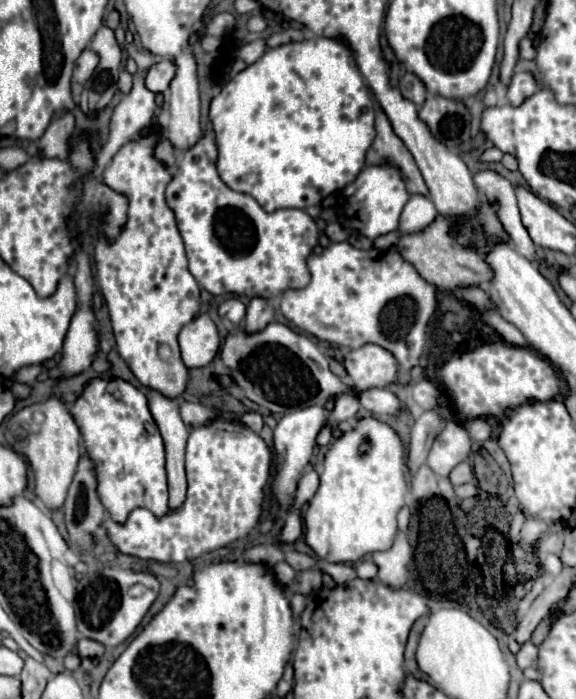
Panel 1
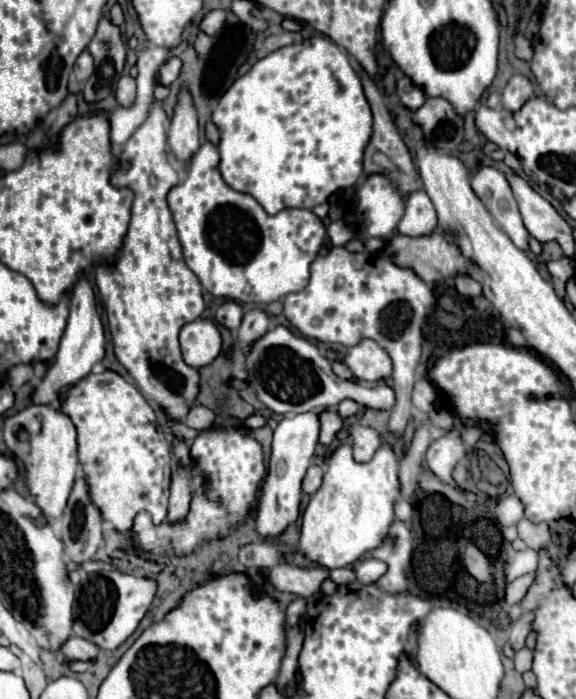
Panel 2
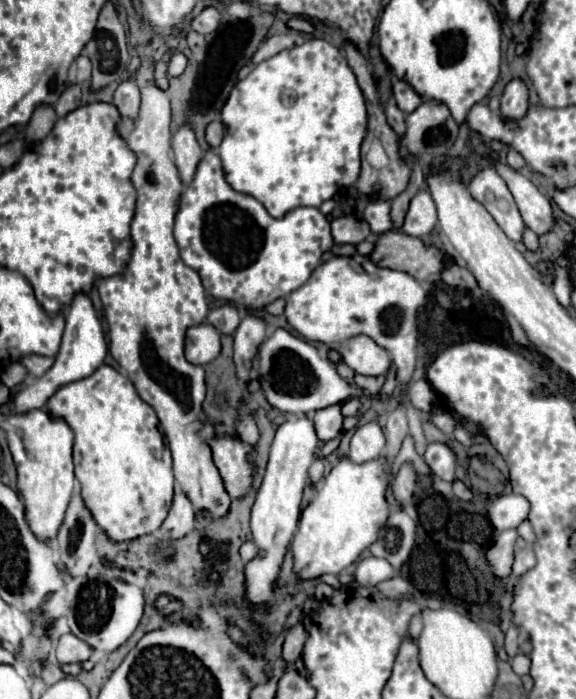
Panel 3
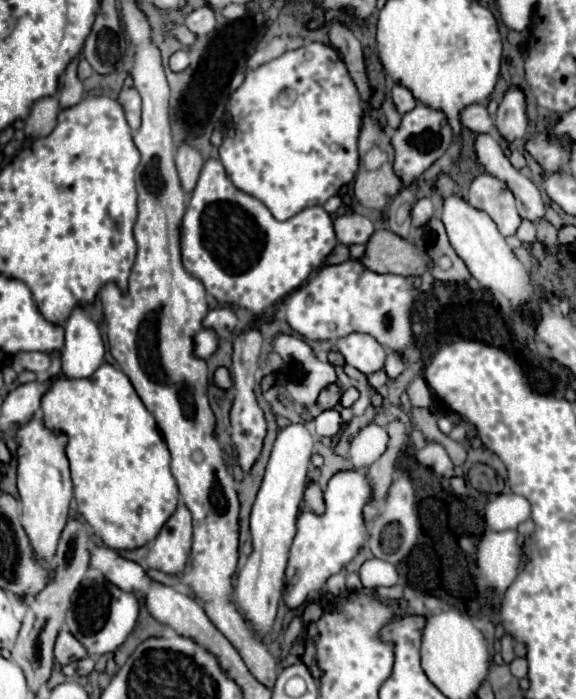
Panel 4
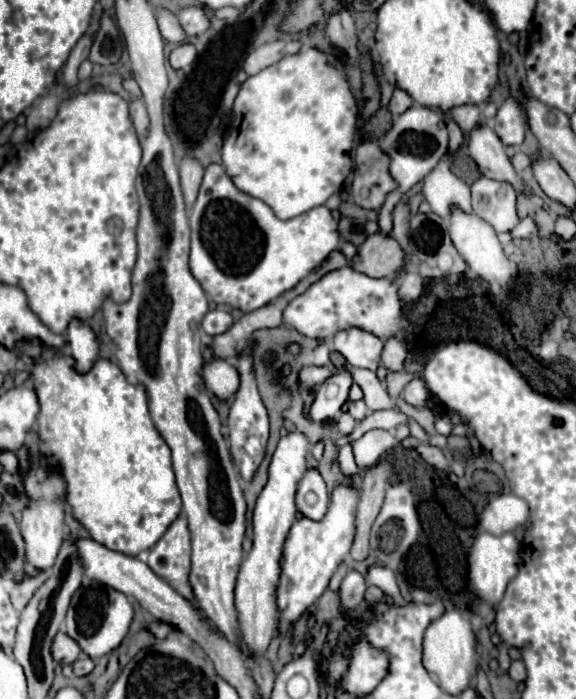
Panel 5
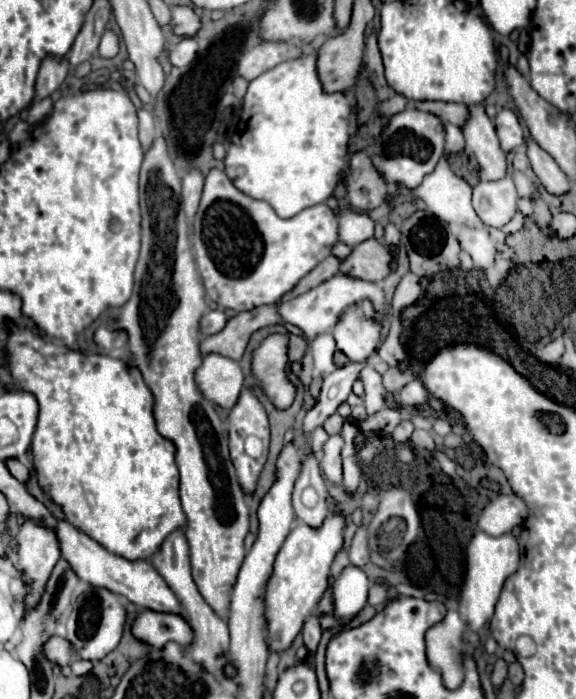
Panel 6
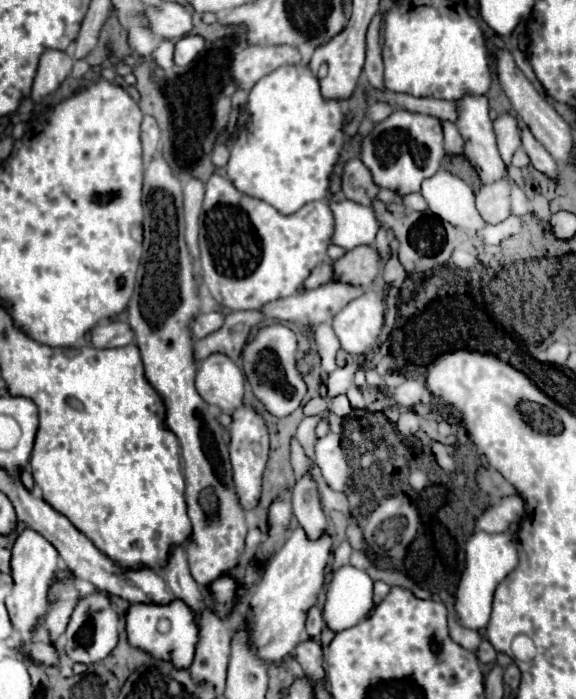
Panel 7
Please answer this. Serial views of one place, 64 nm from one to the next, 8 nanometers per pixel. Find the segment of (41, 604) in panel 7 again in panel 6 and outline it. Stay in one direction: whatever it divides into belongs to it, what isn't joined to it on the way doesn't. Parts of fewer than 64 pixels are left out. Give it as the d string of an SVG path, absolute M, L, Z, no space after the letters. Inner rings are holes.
M24 520L18 536L18 564L24 570L24 576L30 580L32 592L26 596L26 606L32 608L48 580L54 564L60 558L60 544L56 544L56 532L36 524L36 520Z

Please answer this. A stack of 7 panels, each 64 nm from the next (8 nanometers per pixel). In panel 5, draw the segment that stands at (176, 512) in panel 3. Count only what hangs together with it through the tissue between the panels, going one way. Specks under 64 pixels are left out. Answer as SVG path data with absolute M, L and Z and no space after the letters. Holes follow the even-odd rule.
M180 514L164 532L164 536L150 548L146 564L152 568L152 572L164 578L172 588L176 588L182 596L194 602L194 596L188 584L190 532L188 532L188 520L184 520L184 514Z

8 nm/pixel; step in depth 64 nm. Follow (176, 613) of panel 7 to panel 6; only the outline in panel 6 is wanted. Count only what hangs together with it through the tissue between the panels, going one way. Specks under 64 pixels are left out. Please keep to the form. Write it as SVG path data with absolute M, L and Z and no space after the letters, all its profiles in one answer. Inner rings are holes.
M146 610L136 618L132 632L138 640L156 648L162 648L168 640L174 640L182 646L188 646L192 642L192 628L182 616L176 614L160 614Z

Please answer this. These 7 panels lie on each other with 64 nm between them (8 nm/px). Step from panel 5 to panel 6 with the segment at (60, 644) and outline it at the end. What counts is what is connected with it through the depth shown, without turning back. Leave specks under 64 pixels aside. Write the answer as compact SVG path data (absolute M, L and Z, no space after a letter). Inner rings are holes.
M52 636L48 640L48 644L44 646L44 652L46 652L46 656L48 656L50 662L56 662L60 666L70 664L70 660L74 656L72 644L68 644L68 640L62 638L62 636Z

